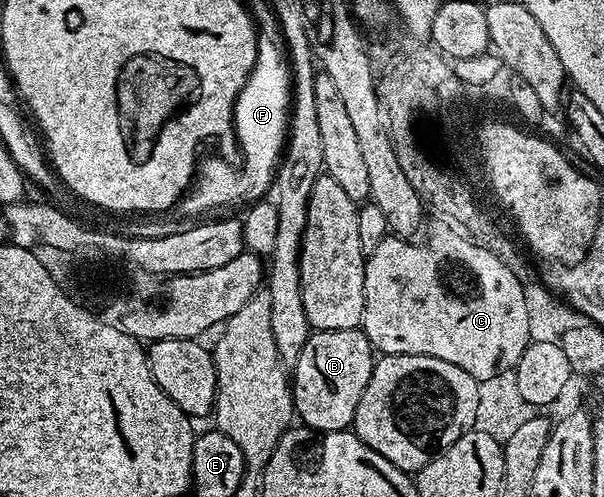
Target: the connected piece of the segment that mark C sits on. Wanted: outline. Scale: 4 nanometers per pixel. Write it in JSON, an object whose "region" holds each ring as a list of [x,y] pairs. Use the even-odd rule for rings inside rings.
{"region":[[[451,233],[448,237],[435,237],[431,245],[414,245],[414,240],[394,235],[384,237],[363,266],[365,307],[361,328],[371,341],[372,350],[380,354],[408,353],[445,359],[445,363],[469,371],[481,382],[499,372],[514,370],[531,341],[530,311],[522,283],[496,250],[486,249],[478,245],[478,240],[464,236]]]}

